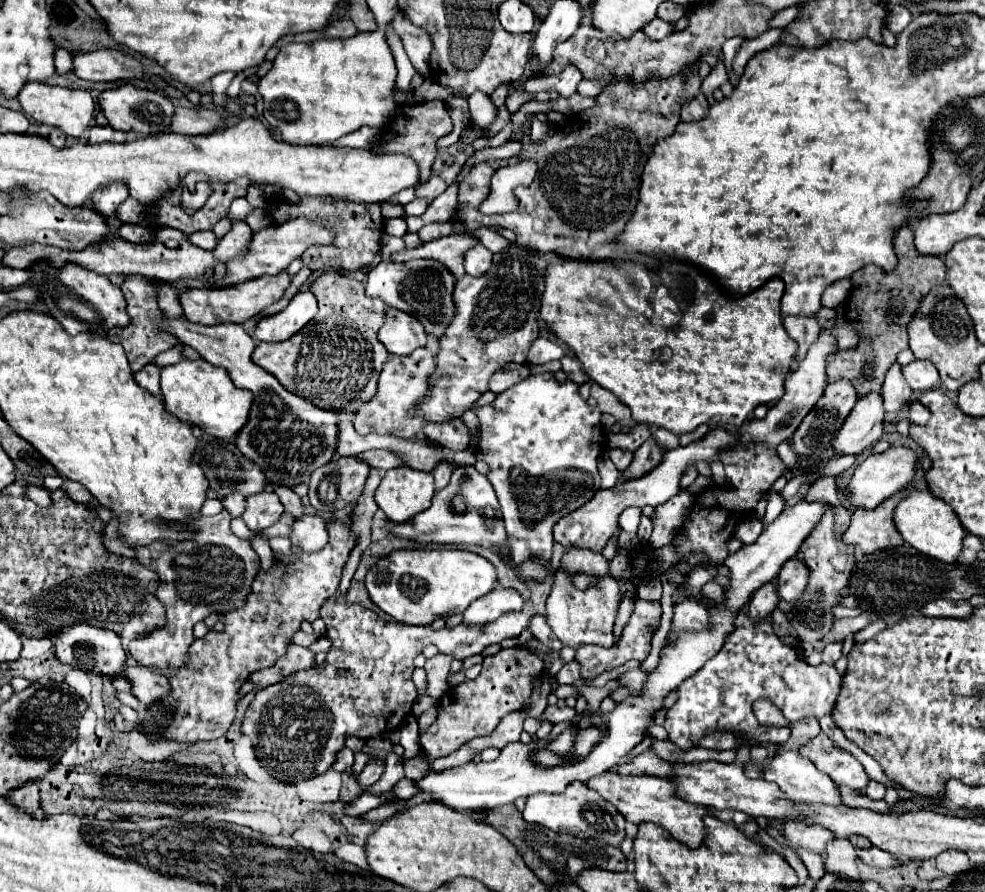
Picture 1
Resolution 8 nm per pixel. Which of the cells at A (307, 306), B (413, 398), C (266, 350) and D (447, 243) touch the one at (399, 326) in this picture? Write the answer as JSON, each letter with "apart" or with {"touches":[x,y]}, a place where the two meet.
{"A":"apart","B":{"touches":[410,353]},"C":{"touches":[377,332]},"D":"apart"}

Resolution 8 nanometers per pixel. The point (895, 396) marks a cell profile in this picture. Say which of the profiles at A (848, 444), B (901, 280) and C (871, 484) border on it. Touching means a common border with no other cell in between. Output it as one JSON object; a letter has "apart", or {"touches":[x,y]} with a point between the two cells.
{"A":{"touches":[883,403]},"B":{"touches":[884,376]},"C":"apart"}

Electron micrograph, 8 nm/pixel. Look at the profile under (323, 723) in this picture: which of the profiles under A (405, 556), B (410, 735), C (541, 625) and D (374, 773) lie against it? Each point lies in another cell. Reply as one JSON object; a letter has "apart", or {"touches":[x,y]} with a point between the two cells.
{"A":{"touches":[409,624]},"B":{"touches":[404,720]},"C":{"touches":[529,621]},"D":"apart"}

